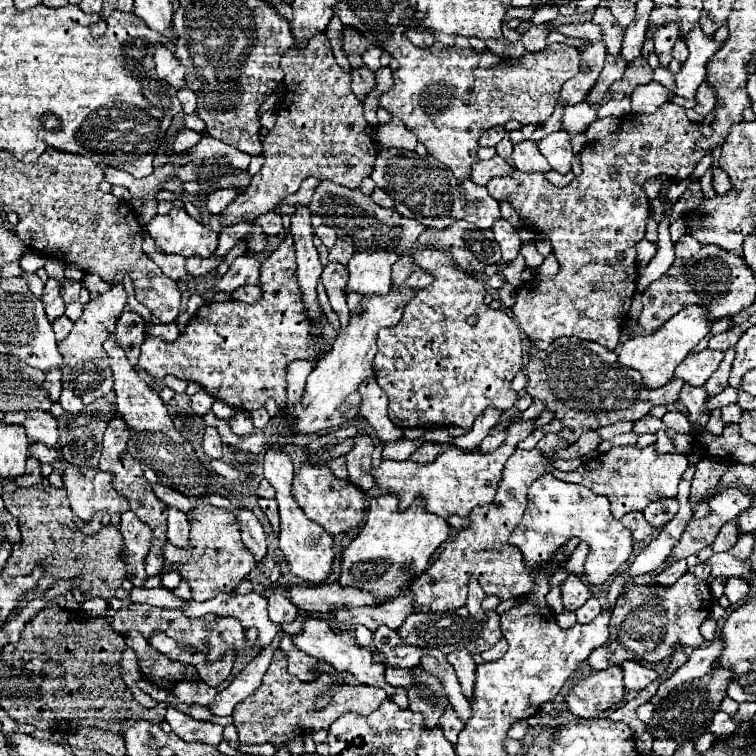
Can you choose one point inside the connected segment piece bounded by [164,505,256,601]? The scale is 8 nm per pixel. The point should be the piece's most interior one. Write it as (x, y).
(216, 561)

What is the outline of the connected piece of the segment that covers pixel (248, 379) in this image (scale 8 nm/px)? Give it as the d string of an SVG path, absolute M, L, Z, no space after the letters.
M290 233L262 263L260 287L264 287L264 295L254 305L235 300L206 303L174 343L148 337L142 343L138 367L156 379L176 375L186 381L196 381L214 399L236 409L252 411L262 407L266 399L274 399L282 409L286 401L288 361L294 357L312 357L312 353L316 353L312 349L308 317L296 283L294 241Z

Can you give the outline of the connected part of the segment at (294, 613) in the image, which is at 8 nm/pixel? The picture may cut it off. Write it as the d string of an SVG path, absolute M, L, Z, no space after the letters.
M272 593L268 597L268 615L274 623L284 625L284 623L292 623L298 617L298 609L282 593Z

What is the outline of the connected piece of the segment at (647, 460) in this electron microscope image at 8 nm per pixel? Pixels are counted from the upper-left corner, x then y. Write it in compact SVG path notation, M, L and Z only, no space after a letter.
M654 445L638 449L638 447L614 447L608 453L602 453L586 463L582 463L572 473L562 473L558 479L568 483L578 483L598 495L606 495L612 505L612 513L622 519L630 511L642 511L648 503L658 501L662 497L676 497L678 483L682 473L688 469L690 461L682 453L656 453Z

